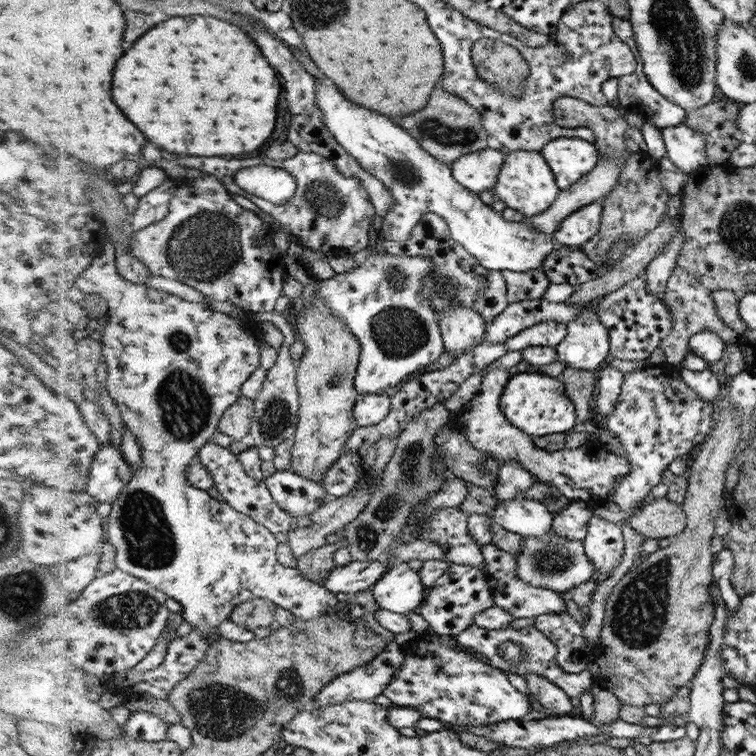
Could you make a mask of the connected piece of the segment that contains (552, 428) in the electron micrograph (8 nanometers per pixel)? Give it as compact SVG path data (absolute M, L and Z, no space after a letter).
M533 369L512 376L505 392L502 393L501 409L514 426L532 438L552 432L566 432L576 424L577 410L574 410L574 401L569 397L563 381L560 378L538 374Z

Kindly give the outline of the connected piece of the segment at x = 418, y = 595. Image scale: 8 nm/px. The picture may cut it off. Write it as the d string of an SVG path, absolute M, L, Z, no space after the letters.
M388 556L389 570L377 585L372 588L375 602L383 609L395 614L417 612L425 602L426 587L421 576L406 560Z

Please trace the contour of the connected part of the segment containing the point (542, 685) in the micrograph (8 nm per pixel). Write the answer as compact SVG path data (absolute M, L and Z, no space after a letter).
M526 673L525 680L530 695L544 708L554 711L555 716L561 717L573 710L573 700L556 683L536 673Z

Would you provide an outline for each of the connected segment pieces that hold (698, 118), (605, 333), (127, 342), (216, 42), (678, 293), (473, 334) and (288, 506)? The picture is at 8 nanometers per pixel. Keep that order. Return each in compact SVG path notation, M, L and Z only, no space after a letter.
M720 99L688 112L683 128L704 134L709 165L728 162L732 152L747 140L737 126L741 108L740 103Z
M591 306L580 311L567 326L568 336L555 346L558 361L567 367L598 372L611 359L609 330L605 323Z
M108 243L103 254L98 257L98 260L94 261L92 267L82 273L82 277L78 277L77 287L84 289L87 293L99 293L109 305L109 320L103 330L103 343L100 345L108 364L109 386L107 389L121 410L125 424L138 440L143 457L142 468L133 475L133 480L126 487L125 494L122 494L122 496L118 497L118 500L114 501L113 513L107 520L109 540L117 548L117 568L125 570L133 576L136 575L138 578L146 579L149 584L165 591L169 598L178 601L184 609L183 616L186 621L192 625L193 629L200 629L200 633L211 636L211 643L220 642L223 639L221 636L222 630L220 630L219 626L232 619L234 610L237 610L238 606L256 598L268 598L279 608L286 608L293 612L296 618L304 620L320 618L322 614L335 612L339 602L335 594L329 592L320 583L306 580L299 568L291 568L282 564L278 556L280 543L278 543L278 538L276 538L276 533L273 530L270 530L269 527L264 526L252 516L236 510L229 502L214 498L208 490L202 490L194 486L193 482L190 481L190 477L188 477L190 466L199 457L201 450L220 432L221 420L228 412L228 409L232 405L236 405L238 399L242 396L244 384L262 366L262 352L267 351L267 345L252 336L251 333L248 333L245 328L240 327L242 319L234 318L232 314L217 312L209 303L191 302L190 298L180 298L178 294L170 294L166 290L150 288L148 285L134 284L134 282L126 279L119 271L116 246L113 243Z
M177 16L164 21L157 25L152 32L148 32L136 46L134 50L130 50L126 54L126 58L122 58L122 62L118 64L116 70L116 78L114 78L114 96L118 98L118 104L122 106L122 110L126 110L126 114L130 114L130 118L134 118L134 122L138 122L138 126L142 126L142 130L146 130L146 136L160 144L164 150L168 152L176 152L176 154L188 154L188 156L240 156L246 152L256 152L260 150L266 140L270 140L274 136L276 130L276 122L278 122L278 104L282 100L284 94L284 84L282 78L276 74L274 66L266 60L264 52L260 50L260 46L238 26L232 26L220 18L214 16Z
M678 266L674 267L666 283L663 298L669 305L670 311L672 311L674 321L673 332L661 344L667 364L680 366L685 358L686 350L689 350L690 337L701 333L702 330L716 332L726 342L726 345L735 344L740 340L742 335L732 330L718 314L717 303L713 299L713 290L710 290L686 269Z
M450 305L450 309L439 315L445 337L446 351L463 353L466 349L481 344L488 323L478 311L464 305Z
M291 469L279 470L264 481L273 491L278 504L294 516L312 516L328 499L327 492L321 485Z

